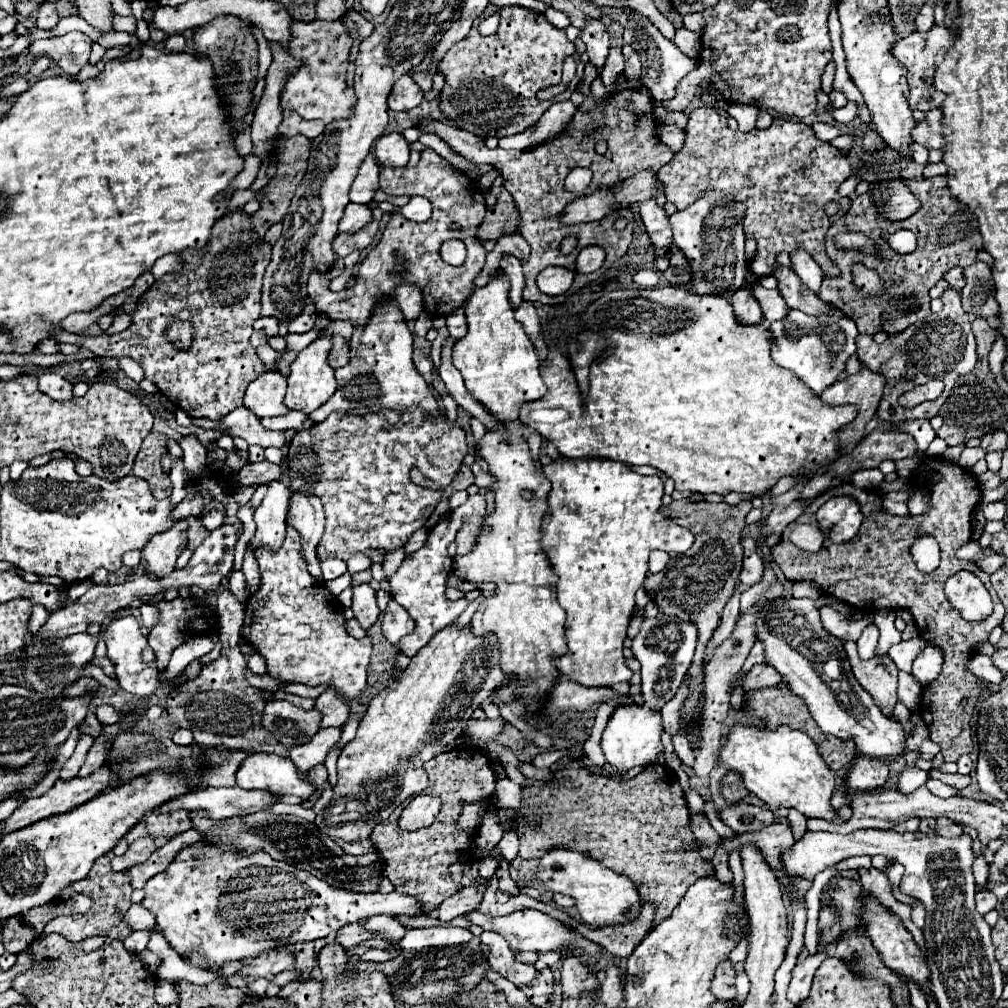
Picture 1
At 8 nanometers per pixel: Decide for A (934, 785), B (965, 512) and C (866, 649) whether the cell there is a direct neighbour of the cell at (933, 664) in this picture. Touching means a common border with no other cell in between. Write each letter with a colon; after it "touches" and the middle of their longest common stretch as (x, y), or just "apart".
A: apart
B: touches (942, 661)
C: apart

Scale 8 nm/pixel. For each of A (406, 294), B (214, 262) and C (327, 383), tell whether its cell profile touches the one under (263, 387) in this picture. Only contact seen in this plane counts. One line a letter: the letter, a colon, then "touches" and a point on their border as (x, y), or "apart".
A: apart
B: touches (249, 384)
C: touches (284, 396)

